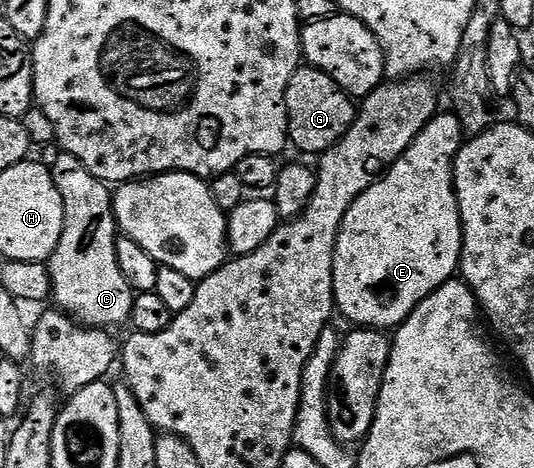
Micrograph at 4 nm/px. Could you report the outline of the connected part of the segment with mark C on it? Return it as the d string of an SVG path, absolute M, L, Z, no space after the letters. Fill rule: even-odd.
M58 151L58 156L51 163L51 171L55 178L55 186L59 190L59 198L63 198L65 211L65 225L63 234L59 238L59 246L55 246L52 256L47 263L51 282L53 283L52 303L60 311L69 313L74 320L91 328L116 329L116 324L121 324L130 319L135 293L127 278L123 278L123 270L119 270L119 258L115 258L115 246L119 229L117 219L113 213L113 192L105 181L95 178L79 158L70 152Z

